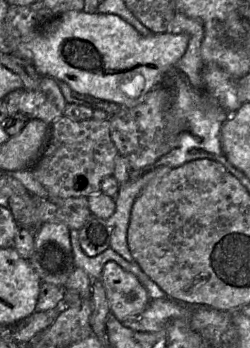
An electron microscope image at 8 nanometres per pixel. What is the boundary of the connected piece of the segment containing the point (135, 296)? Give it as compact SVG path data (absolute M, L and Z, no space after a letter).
M114 261L104 265L100 280L110 312L121 322L140 315L151 300L138 278Z

